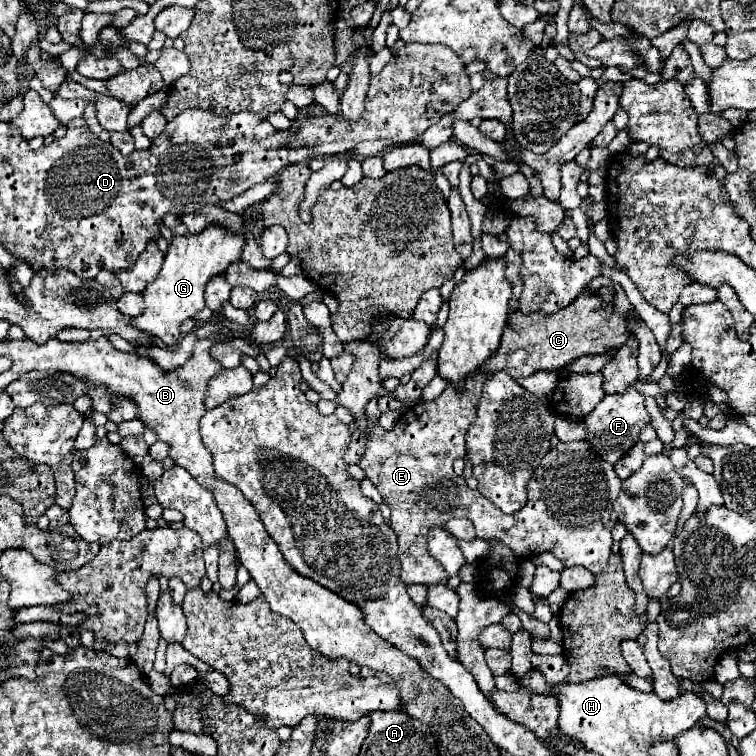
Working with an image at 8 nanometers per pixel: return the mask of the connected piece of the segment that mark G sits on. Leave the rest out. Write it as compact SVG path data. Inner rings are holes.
M208 224L204 232L196 236L176 236L170 242L162 270L144 290L146 308L140 316L132 318L132 324L144 332L152 332L162 338L168 348L174 348L182 334L180 324L190 318L194 312L204 308L204 286L210 278L220 276L228 270L230 264L242 260L244 250L244 232L230 232L220 224Z

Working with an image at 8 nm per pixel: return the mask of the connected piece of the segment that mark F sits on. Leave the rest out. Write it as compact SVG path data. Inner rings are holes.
M634 386L628 388L622 394L606 394L604 400L592 410L592 414L588 414L584 418L586 424L586 442L590 444L590 448L606 462L616 464L620 458L624 458L630 448L640 440L640 430L650 424L650 414L646 410L644 404L644 394L640 394Z

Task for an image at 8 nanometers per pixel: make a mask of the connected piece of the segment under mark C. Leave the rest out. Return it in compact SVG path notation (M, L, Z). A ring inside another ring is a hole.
M584 292L578 296L568 308L556 312L556 314L542 314L532 312L524 316L522 312L512 312L508 326L504 330L504 340L498 348L498 352L486 360L480 370L484 372L500 372L504 370L512 378L524 378L538 370L562 370L572 360L588 354L600 354L606 348L620 348L624 340L630 336L626 330L626 318L624 314L616 314L612 310L612 304L602 308L602 298L598 294ZM516 350L526 352L526 360L514 368L508 364L508 356Z

